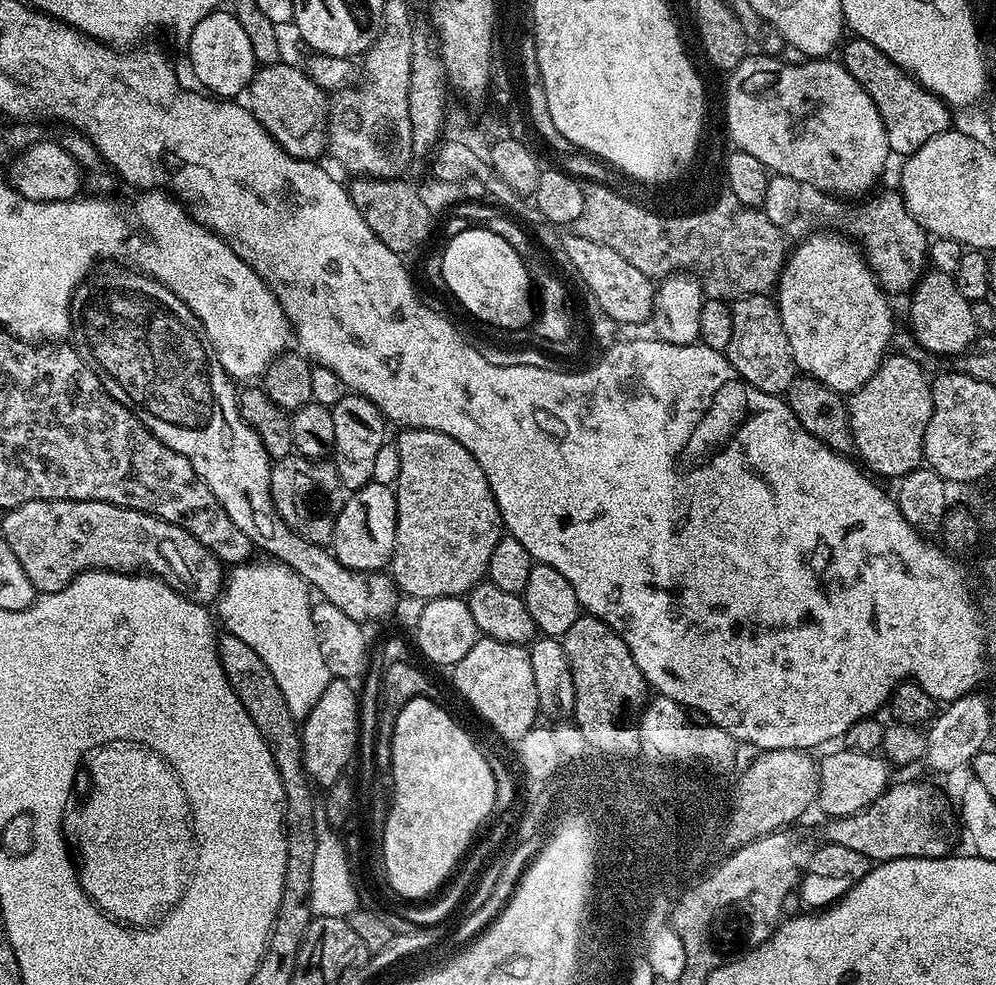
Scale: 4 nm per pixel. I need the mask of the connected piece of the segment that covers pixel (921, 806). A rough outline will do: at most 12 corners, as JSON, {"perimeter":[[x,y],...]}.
{"perimeter":[[893,783],[827,821],[823,839],[869,862],[953,851],[944,796]]}

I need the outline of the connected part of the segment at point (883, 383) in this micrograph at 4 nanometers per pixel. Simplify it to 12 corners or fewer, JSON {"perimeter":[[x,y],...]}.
{"perimeter":[[885,355],[851,393],[852,447],[869,473],[921,467],[932,386]]}

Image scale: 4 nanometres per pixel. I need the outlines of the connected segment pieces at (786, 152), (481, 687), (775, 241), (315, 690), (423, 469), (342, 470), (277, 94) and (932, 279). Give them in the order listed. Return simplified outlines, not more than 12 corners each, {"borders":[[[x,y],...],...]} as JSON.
{"borders":[[[749,55],[726,136],[769,173],[871,193],[890,153],[836,58]],[[489,636],[452,669],[504,740],[538,720],[531,654]],[[604,184],[574,228],[710,300],[779,285],[785,229],[731,194],[659,216]],[[249,559],[227,573],[219,623],[274,674],[303,721],[334,679],[310,585]],[[429,428],[396,440],[390,575],[463,597],[502,535],[474,454]],[[365,396],[331,405],[346,490],[373,483],[384,415]],[[259,67],[255,120],[292,157],[326,150],[327,93],[300,69]],[[925,271],[911,289],[910,335],[925,353],[977,343],[956,277]]]}

